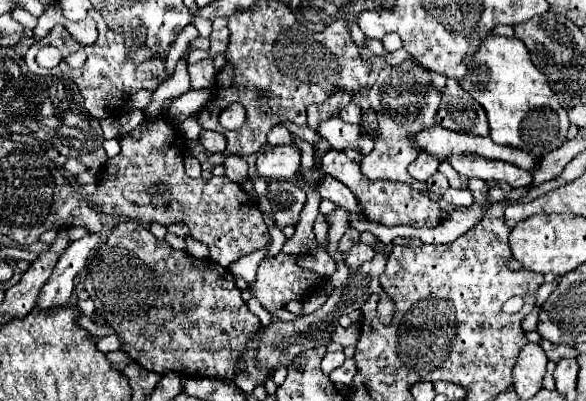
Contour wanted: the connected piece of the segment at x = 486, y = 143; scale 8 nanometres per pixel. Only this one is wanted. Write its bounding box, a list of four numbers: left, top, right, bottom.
[415,126,537,170]

